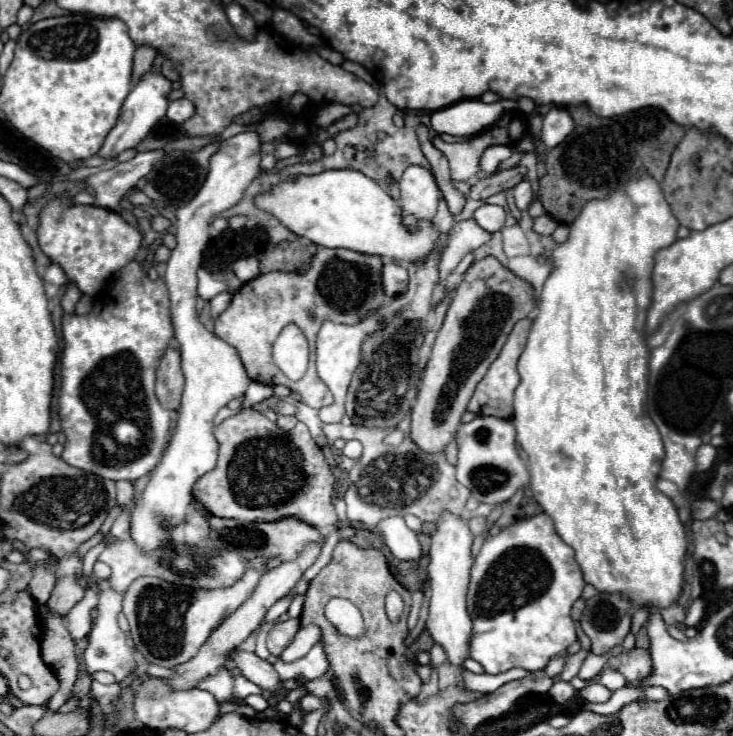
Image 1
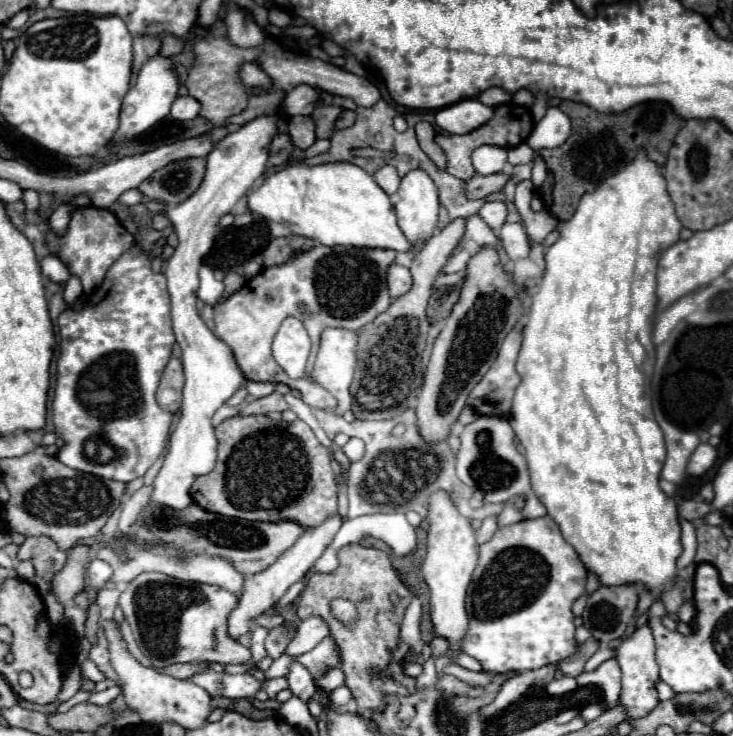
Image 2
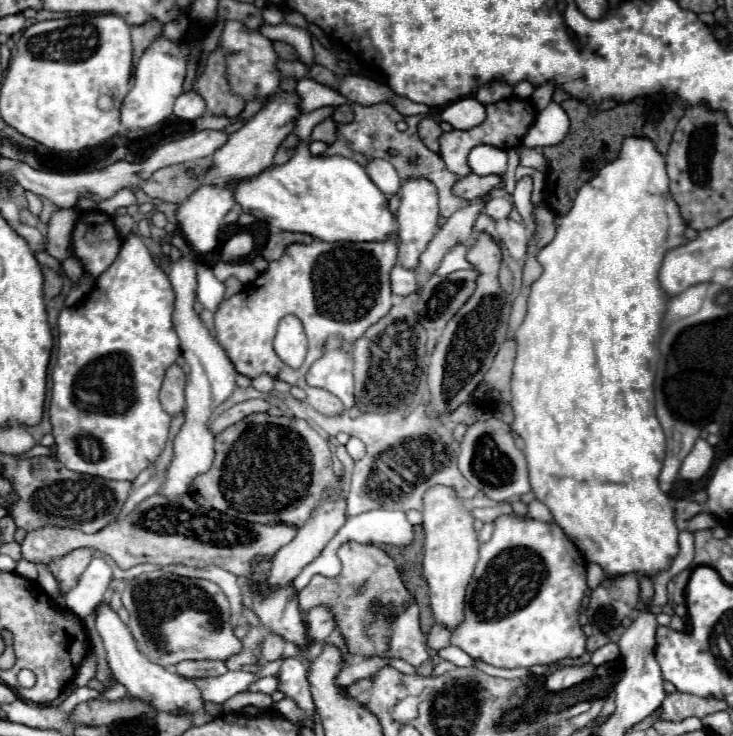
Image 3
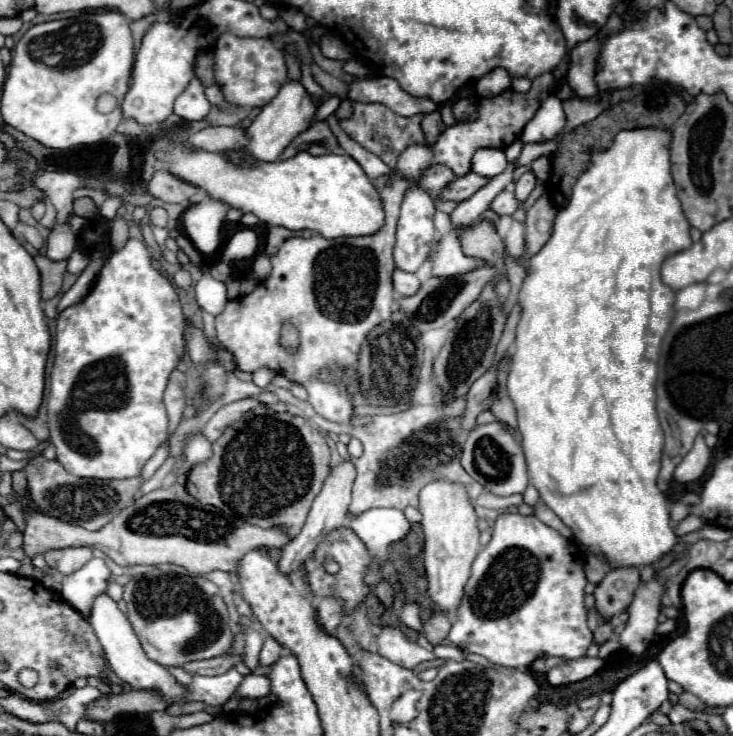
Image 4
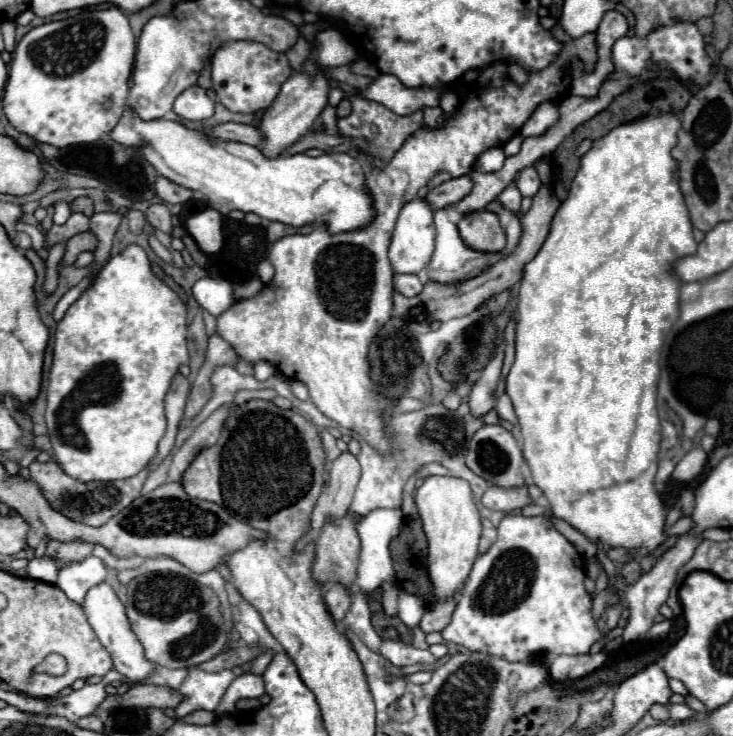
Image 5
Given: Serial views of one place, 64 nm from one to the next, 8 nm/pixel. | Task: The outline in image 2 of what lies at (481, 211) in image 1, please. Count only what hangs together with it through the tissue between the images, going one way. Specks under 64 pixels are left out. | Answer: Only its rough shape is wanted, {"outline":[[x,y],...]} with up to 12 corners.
{"outline":[[486,202],[478,214],[492,230],[506,222],[504,202]]}

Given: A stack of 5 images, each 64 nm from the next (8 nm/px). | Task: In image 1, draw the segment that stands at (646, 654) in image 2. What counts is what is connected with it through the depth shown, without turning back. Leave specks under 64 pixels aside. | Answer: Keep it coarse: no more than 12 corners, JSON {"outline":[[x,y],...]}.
{"outline":[[640,648],[620,654],[620,672],[640,682],[652,672],[650,652]]}

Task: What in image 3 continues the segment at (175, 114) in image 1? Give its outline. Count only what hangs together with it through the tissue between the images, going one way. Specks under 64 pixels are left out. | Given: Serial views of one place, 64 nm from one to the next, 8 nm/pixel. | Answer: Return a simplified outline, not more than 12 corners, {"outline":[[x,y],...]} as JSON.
{"outline":[[196,92],[180,94],[174,114],[180,120],[204,116],[206,104]]}

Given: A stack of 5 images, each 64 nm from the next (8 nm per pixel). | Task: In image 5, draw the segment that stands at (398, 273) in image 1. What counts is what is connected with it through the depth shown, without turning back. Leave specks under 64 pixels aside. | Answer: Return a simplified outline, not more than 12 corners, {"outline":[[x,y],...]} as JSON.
{"outline":[[396,274],[394,290],[416,296],[422,282],[416,274]]}

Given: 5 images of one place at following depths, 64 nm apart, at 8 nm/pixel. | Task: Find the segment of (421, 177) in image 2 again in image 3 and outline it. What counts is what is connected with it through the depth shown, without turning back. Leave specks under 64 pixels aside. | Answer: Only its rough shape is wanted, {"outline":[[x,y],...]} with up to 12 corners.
{"outline":[[404,180],[396,212],[398,258],[416,268],[438,232],[438,192]]}

